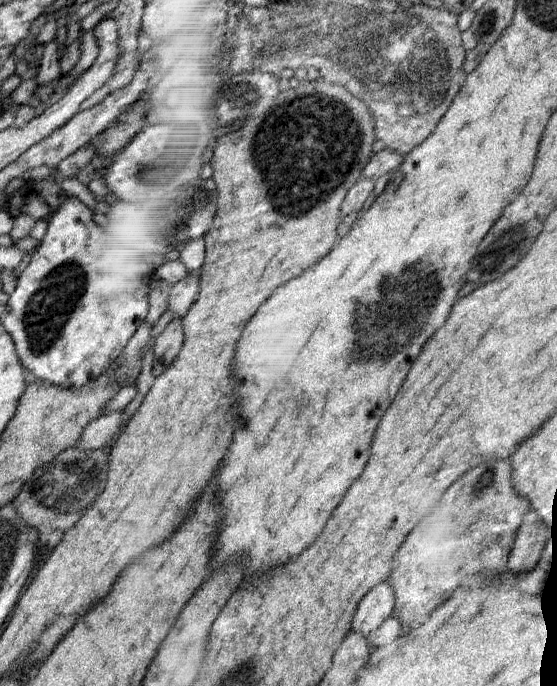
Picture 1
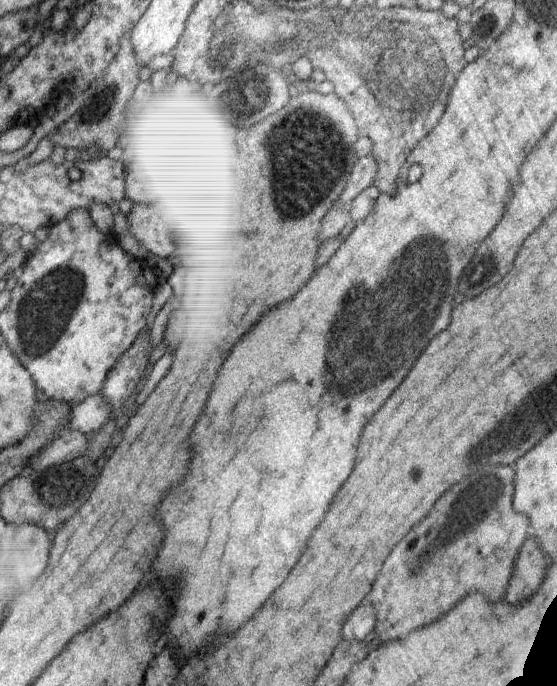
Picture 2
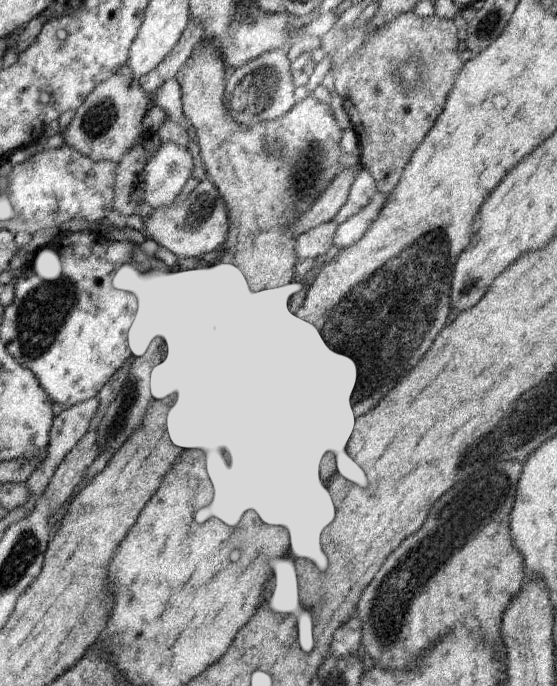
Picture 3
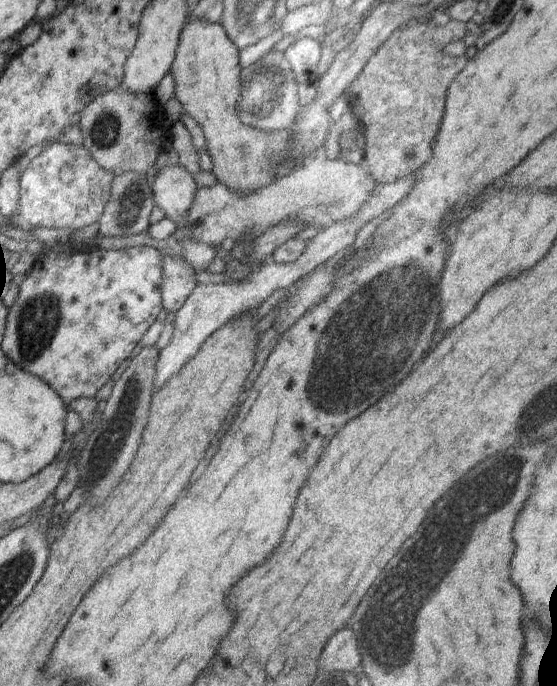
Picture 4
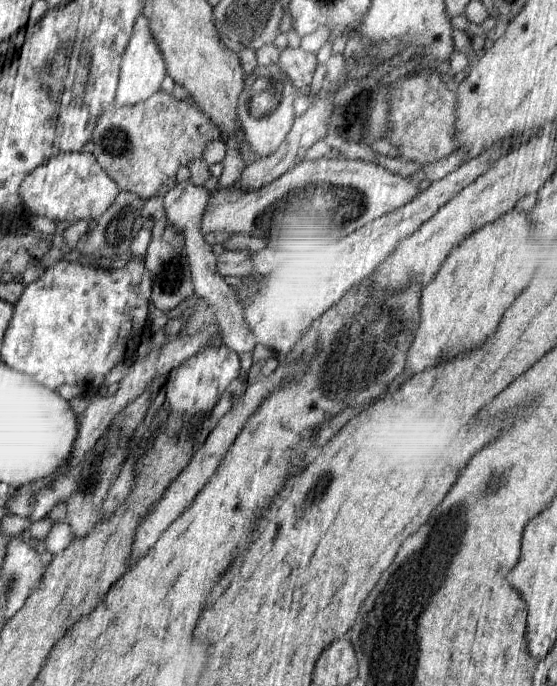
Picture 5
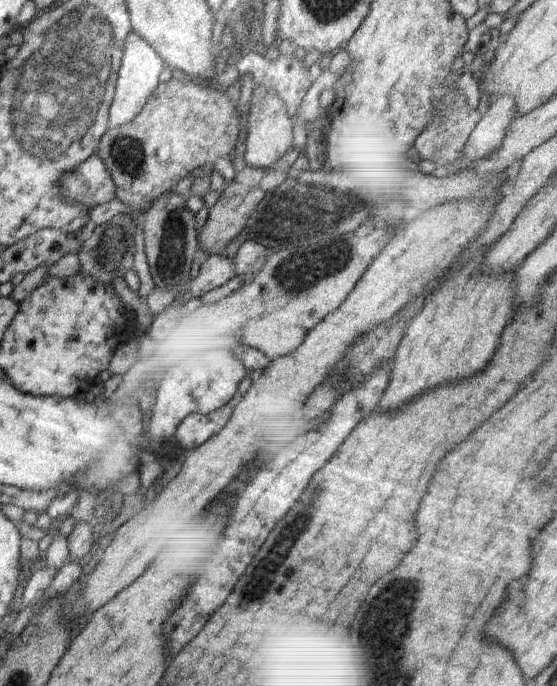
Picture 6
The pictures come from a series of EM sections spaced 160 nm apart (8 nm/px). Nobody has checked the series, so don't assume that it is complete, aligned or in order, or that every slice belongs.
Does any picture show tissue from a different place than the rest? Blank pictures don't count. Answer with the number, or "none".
none

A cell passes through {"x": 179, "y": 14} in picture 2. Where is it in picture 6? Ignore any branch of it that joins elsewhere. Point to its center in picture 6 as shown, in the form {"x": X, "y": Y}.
{"x": 138, "y": 77}

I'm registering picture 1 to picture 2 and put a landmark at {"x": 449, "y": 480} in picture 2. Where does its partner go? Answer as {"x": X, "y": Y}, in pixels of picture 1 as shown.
{"x": 449, "y": 480}

